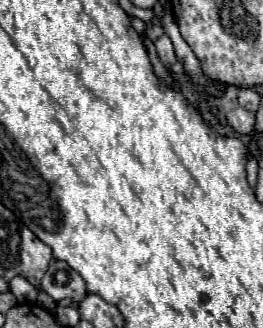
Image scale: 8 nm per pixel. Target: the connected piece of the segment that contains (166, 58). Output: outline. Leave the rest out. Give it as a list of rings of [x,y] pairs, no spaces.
[[[164,35],[164,39],[158,39],[158,43],[154,43],[154,45],[156,45],[156,53],[158,53],[162,65],[164,65],[166,69],[170,69],[170,65],[176,61],[174,49],[172,49],[172,41]]]

